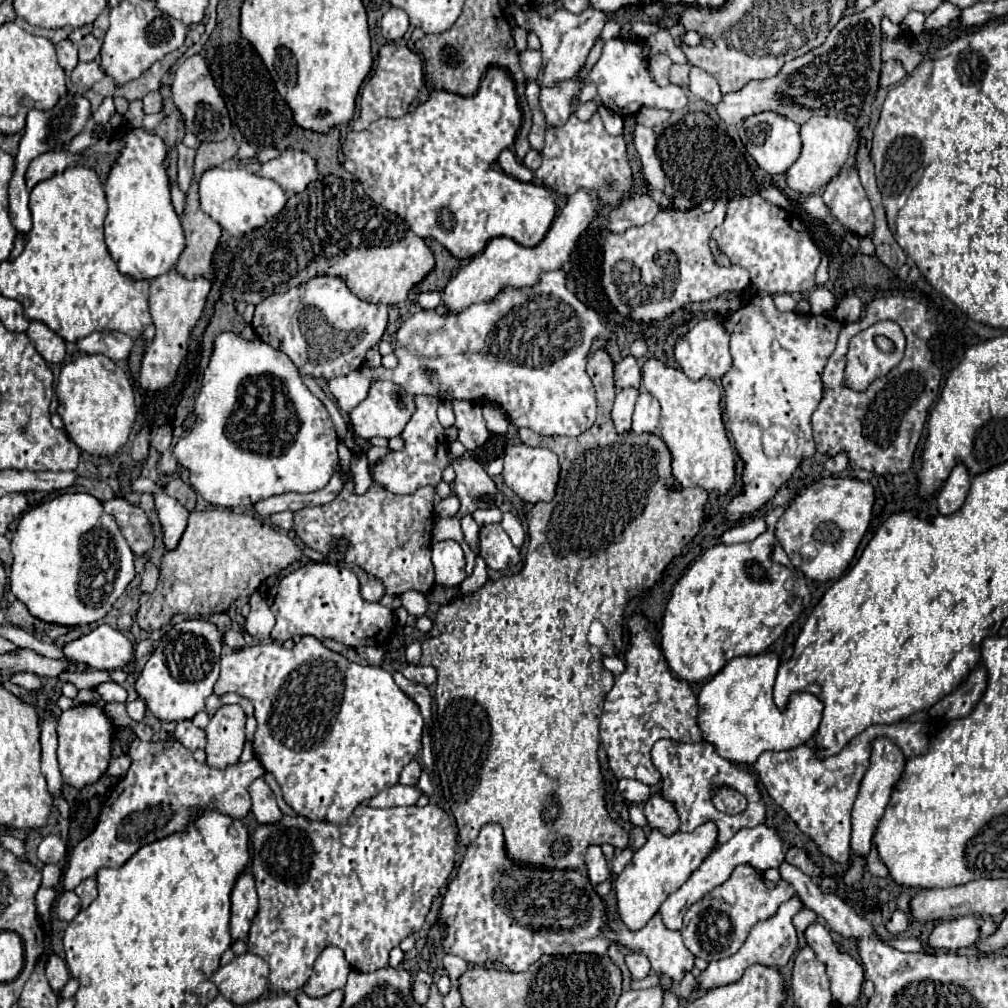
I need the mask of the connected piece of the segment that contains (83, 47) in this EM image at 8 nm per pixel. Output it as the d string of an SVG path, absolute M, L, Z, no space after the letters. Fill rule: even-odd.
M84 35L84 39L78 43L80 47L80 61L94 61L100 53L100 41L94 35Z

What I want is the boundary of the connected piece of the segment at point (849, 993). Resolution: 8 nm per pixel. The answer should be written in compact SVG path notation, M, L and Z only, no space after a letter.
M822 923L808 927L804 937L806 937L806 943L814 949L818 961L826 965L834 1003L852 1005L862 993L862 983L864 983L862 965L852 955L840 951L828 927L824 927Z

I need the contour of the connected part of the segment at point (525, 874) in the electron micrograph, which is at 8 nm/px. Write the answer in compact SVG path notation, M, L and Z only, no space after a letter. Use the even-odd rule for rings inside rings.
M486 823L486 825L480 829L476 841L470 843L470 845L466 847L464 859L462 859L462 863L460 863L460 867L458 867L454 879L450 881L450 885L448 885L448 889L446 889L444 897L442 897L440 917L444 919L446 931L444 931L444 937L442 937L440 943L442 943L444 953L458 955L458 957L466 959L470 965L504 963L506 969L510 969L510 971L526 971L526 967L530 967L530 965L532 965L534 961L538 961L542 955L568 955L568 953L594 953L594 955L602 955L602 953L608 951L608 947L610 947L612 943L620 943L620 945L624 945L626 949L630 949L630 951L634 951L634 953L642 953L642 955L646 955L646 957L650 959L650 963L652 963L652 969L654 969L656 973L660 973L660 975L668 975L672 981L680 981L680 979L684 977L684 973L690 971L690 969L694 967L694 955L692 955L692 953L686 949L686 945L682 943L682 935L680 935L680 931L670 931L670 929L662 923L660 913L656 913L656 915L654 915L654 917L652 917L652 919L650 919L642 929L638 929L638 931L630 931L630 929L622 923L622 919L620 919L618 915L616 915L612 921L606 921L606 923L602 923L602 925L598 927L598 919L600 919L602 915L606 915L606 903L604 903L604 899L594 891L594 885L590 883L590 879L588 879L586 875L582 875L580 871L574 871L574 869L548 869L548 867L542 867L542 865L540 865L540 867L532 867L532 865L530 865L530 867L528 867L528 865L516 865L516 863L508 857L508 853L506 853L502 825L500 825L500 823Z

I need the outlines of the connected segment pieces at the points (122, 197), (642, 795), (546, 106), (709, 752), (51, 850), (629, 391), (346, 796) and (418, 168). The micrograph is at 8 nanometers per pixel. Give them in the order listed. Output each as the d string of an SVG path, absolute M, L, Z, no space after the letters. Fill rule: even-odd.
M122 125L116 131L116 135L124 141L124 147L120 149L120 155L114 159L106 185L104 185L106 199L108 199L108 215L104 221L106 245L108 245L112 259L118 265L120 273L132 275L134 279L154 279L176 267L178 255L182 253L182 247L184 247L182 223L180 223L180 217L174 211L174 205L170 199L170 181L168 181L166 165L164 165L168 147L158 135L148 133L144 127Z
M620 779L618 791L626 803L636 803L636 805L646 803L650 797L650 785L636 781L636 779Z
M572 81L560 83L558 87L544 87L540 95L540 107L546 115L546 123L552 125L562 125L570 117L572 109L572 95L578 95L578 85Z
M660 739L652 747L652 759L658 771L662 773L662 795L666 795L666 799L670 799L678 807L678 815L682 819L680 829L694 829L706 821L714 821L718 825L718 841L726 843L738 829L756 827L758 823L764 823L766 819L764 801L756 787L756 777L736 767L728 759L720 757L708 741L684 743L674 739ZM720 787L730 787L744 793L748 799L746 811L740 815L726 815L718 811L712 803L712 797L714 797L714 791Z
M48 835L38 847L38 859L42 863L58 863L64 853L66 853L66 845L60 835Z
M624 387L618 391L616 401L614 401L614 409L612 409L612 419L616 425L616 431L630 431L630 421L632 421L632 413L634 413L634 403L638 399L638 389L634 387Z
M304 635L300 637L300 641L292 647L292 649L284 649L280 643L264 643L264 645L252 645L252 647L242 647L238 651L232 651L230 655L222 657L222 671L220 671L220 679L214 687L216 695L224 695L224 693L238 693L246 699L250 699L254 703L254 715L258 721L258 729L254 735L254 755L256 759L264 765L266 771L270 771L274 775L274 779L278 781L284 801L302 817L308 817L312 821L328 821L334 825L342 825L348 821L348 817L352 815L352 811L364 803L370 801L376 793L380 793L382 789L388 789L392 785L398 783L398 777L402 773L402 769L416 757L416 753L422 747L422 727L424 727L424 719L420 715L418 705L394 683L392 673L386 671L384 667L376 667L376 665L360 665L360 663L352 663L348 661L344 655L324 647L322 641L318 641L312 635Z
M488 67L486 75L482 77L482 83L480 83L480 89L476 95L472 97L462 97L462 95L456 95L456 93L448 93L448 91L432 91L428 101L418 105L412 113L406 113L404 117L400 119L378 119L374 123L370 123L364 131L350 131L346 135L346 139L342 141L342 153L344 153L344 169L348 173L352 173L360 185L364 187L366 195L376 201L378 205L386 207L388 211L396 213L398 217L402 217L410 229L416 233L416 235L424 235L424 237L432 237L436 239L438 243L442 243L456 259L472 259L476 255L480 255L484 251L484 247L488 245L490 239L494 237L508 237L512 241L516 241L518 245L524 245L524 247L534 247L538 245L546 231L550 229L550 223L556 215L556 203L550 195L550 191L542 185L536 185L536 183L522 183L510 175L506 175L502 169L494 169L494 163L500 155L502 149L506 149L508 145L514 143L516 139L516 133L520 129L520 123L522 123L522 111L518 107L518 97L516 97L516 89L514 89L514 81L510 77L510 73L504 69L504 67Z

